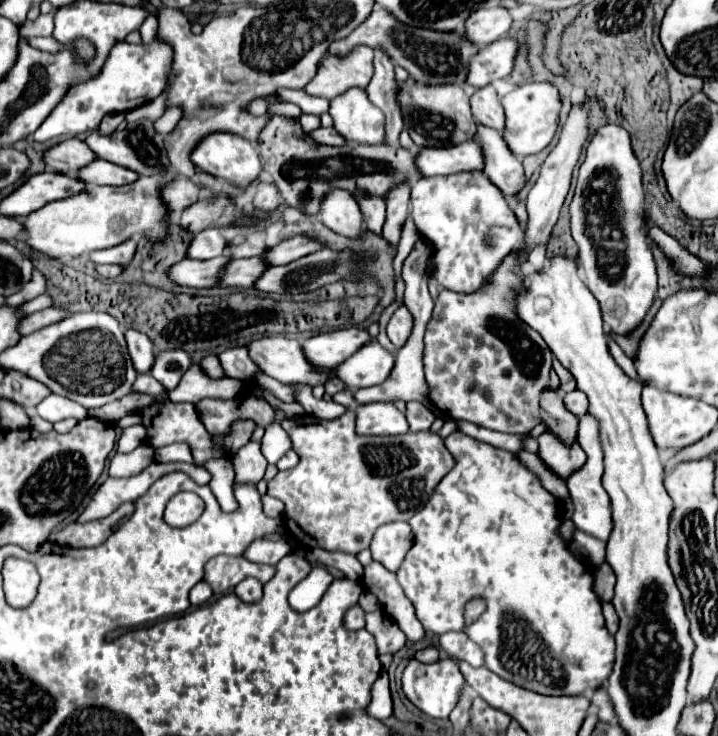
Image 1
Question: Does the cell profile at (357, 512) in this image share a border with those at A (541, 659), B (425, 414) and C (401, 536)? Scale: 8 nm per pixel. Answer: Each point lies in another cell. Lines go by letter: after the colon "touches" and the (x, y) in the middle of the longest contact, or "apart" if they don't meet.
A: touches (432, 492)
B: touches (419, 431)
C: touches (381, 526)

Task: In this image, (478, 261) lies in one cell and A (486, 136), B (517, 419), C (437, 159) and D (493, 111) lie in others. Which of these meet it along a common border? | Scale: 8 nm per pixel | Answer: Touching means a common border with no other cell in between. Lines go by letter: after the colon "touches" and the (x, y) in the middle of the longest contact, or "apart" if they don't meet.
A: touches (494, 184)
B: touches (482, 283)
C: touches (451, 174)
D: apart

